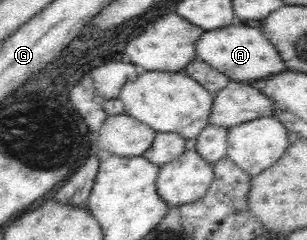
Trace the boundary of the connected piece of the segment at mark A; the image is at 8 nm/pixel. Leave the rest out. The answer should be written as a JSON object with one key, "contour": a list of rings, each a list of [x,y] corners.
{"contour":[[[243,23],[237,26],[231,24],[213,31],[204,30],[196,43],[195,51],[197,58],[211,64],[233,82],[250,84],[287,70],[279,52],[271,45],[263,32],[257,27]]]}

